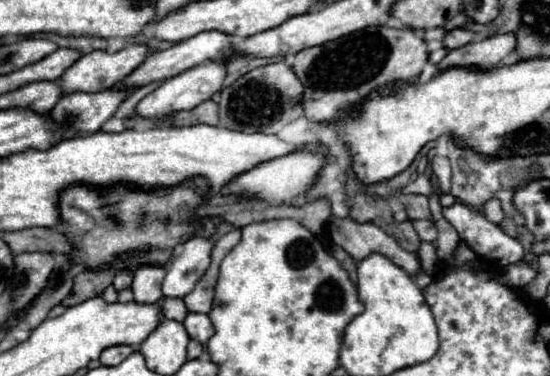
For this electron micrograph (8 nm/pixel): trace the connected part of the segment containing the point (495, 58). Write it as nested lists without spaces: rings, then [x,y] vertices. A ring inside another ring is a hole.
[[[511,34],[471,42],[463,48],[447,52],[447,56],[437,64],[435,76],[453,68],[453,66],[455,68],[475,68],[475,70],[481,70],[481,72],[491,70],[505,56],[509,56],[513,50],[515,50],[515,36],[511,36]]]

